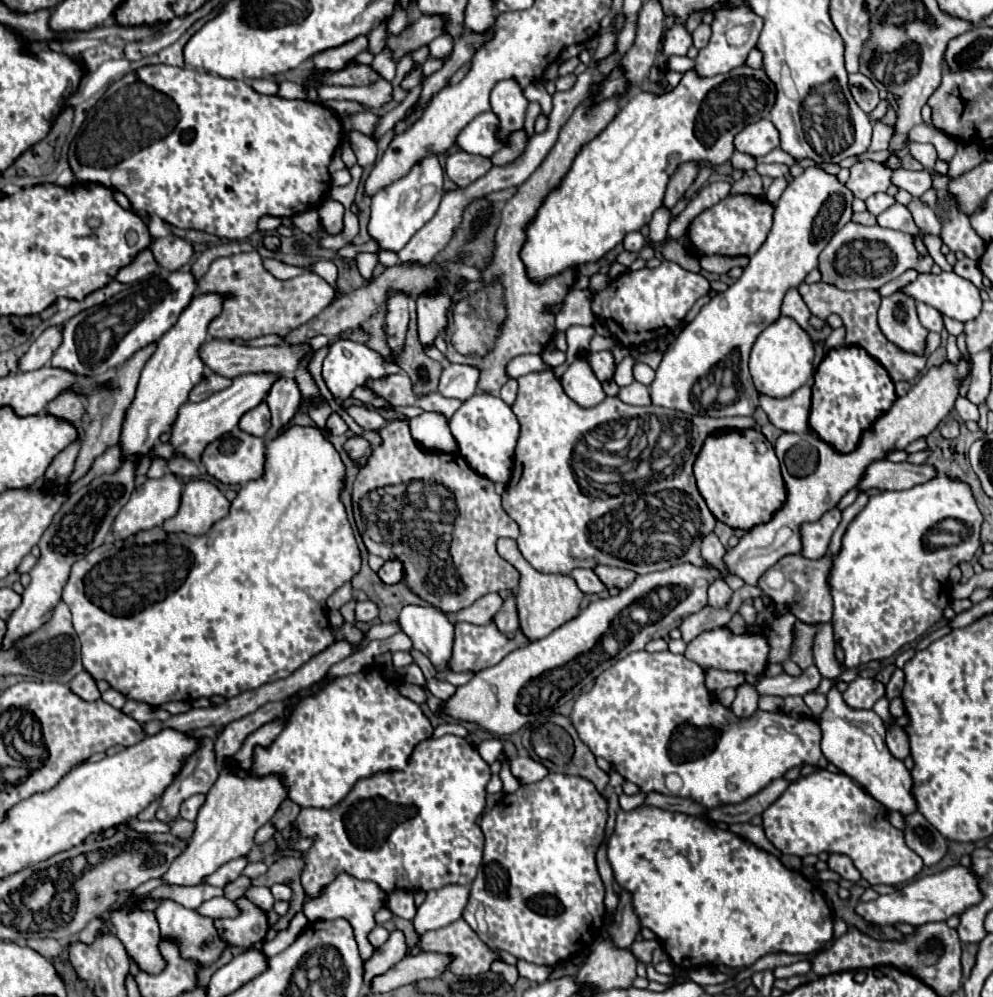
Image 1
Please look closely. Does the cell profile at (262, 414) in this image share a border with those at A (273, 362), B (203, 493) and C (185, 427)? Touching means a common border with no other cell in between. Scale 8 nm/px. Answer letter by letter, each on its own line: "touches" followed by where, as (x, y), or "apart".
A: apart
B: apart
C: touches (246, 412)

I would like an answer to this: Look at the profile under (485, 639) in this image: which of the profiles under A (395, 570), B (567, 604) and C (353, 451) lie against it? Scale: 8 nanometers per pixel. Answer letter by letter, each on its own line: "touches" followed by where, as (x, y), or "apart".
A: apart
B: touches (524, 634)
C: apart

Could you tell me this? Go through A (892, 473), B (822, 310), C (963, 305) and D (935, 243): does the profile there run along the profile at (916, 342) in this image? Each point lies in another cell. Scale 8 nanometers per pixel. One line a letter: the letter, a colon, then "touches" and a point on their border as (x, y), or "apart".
A: apart
B: touches (895, 344)
C: touches (907, 295)
D: apart

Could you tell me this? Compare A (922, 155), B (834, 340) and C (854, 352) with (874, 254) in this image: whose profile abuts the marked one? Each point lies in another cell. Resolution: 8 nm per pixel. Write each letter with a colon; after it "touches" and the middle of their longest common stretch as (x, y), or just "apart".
A: apart
B: apart
C: apart

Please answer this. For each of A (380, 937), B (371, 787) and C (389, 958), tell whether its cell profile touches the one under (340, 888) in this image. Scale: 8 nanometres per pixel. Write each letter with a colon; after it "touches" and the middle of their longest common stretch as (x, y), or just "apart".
A: touches (368, 939)
B: touches (350, 876)
C: touches (371, 956)

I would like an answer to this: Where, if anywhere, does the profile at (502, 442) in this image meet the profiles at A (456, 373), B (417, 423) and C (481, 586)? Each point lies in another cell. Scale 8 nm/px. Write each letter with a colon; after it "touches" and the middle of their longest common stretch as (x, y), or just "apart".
A: touches (470, 396)
B: touches (452, 435)
C: touches (475, 470)

